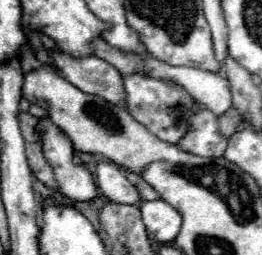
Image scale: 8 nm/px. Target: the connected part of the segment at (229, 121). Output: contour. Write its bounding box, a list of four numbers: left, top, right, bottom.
[220,107,242,139]

